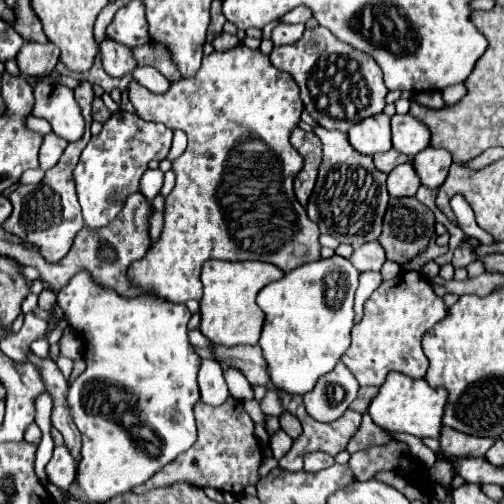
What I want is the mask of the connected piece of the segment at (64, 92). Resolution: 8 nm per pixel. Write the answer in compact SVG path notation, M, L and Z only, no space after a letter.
M42 76L36 82L28 80L34 90L34 116L40 116L52 124L52 130L68 142L80 140L84 134L84 118L74 92L52 80L52 76Z

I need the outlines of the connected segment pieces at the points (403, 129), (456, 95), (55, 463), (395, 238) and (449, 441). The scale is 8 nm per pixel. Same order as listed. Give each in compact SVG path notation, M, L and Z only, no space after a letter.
M410 114L392 116L392 144L406 156L416 156L430 146L430 130Z
M454 84L442 90L442 98L446 104L454 104L456 100L460 100L464 96L464 86L462 84Z
M66 446L54 448L54 456L52 460L46 464L46 474L48 474L48 482L52 482L54 486L68 490L72 480L76 478L76 462L72 462L72 456L68 454Z
M390 198L384 216L384 230L378 238L378 242L386 250L386 260L404 264L412 260L416 254L420 254L432 238L434 238L434 214L424 204L420 204L416 198Z
M444 428L440 434L440 444L446 454L452 456L484 456L486 450L494 444L494 438L482 438L482 436L468 436L464 432Z

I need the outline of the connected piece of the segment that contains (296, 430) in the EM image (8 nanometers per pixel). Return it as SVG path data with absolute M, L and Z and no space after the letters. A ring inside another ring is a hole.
M284 412L284 414L280 416L280 426L282 426L282 430L284 430L288 436L292 436L292 440L296 440L296 438L302 434L300 420L298 420L296 416L292 416L290 412Z

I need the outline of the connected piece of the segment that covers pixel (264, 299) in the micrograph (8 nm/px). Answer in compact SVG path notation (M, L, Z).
M332 256L328 260L322 258L318 262L304 264L294 272L288 272L282 280L272 282L260 290L258 306L262 308L266 318L258 344L262 348L262 356L266 360L266 368L276 390L304 396L316 386L316 382L324 374L332 372L334 366L340 362L340 356L350 346L350 332L354 320L354 292L358 288L358 276L360 272L352 266L350 260L342 256Z

